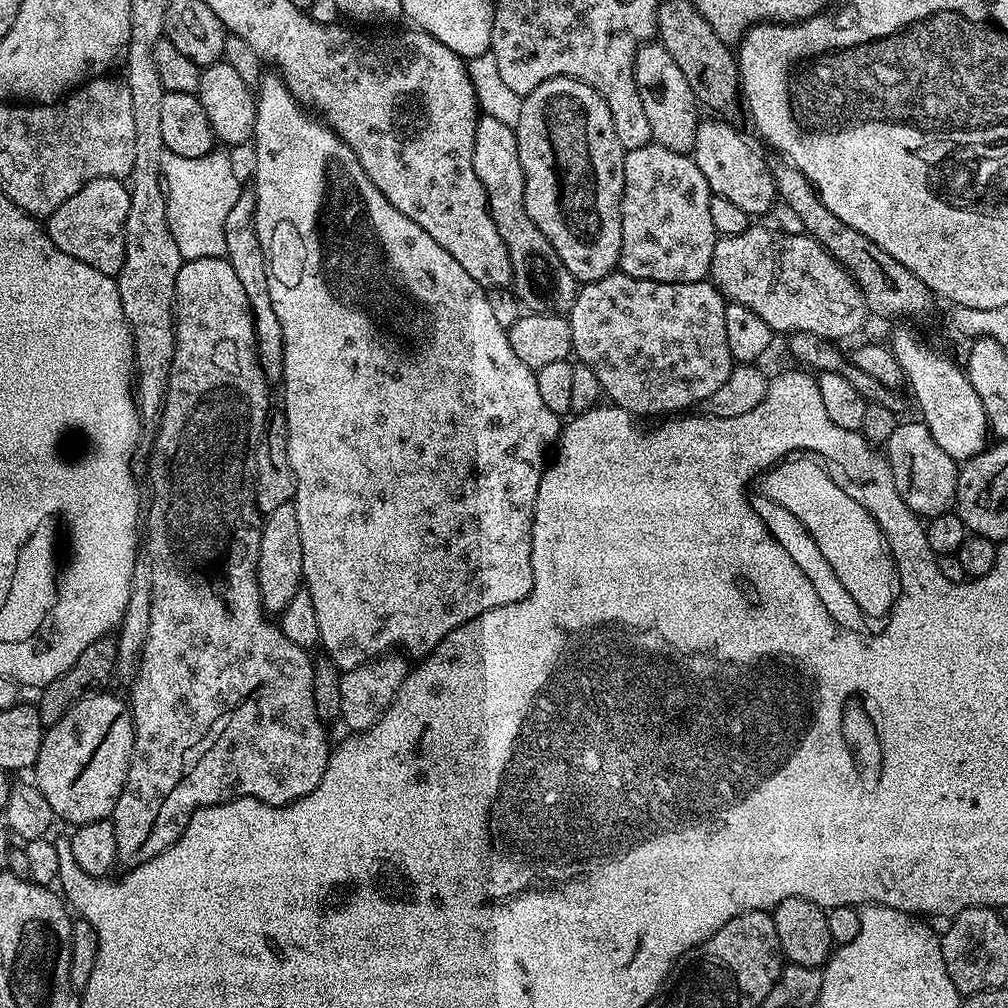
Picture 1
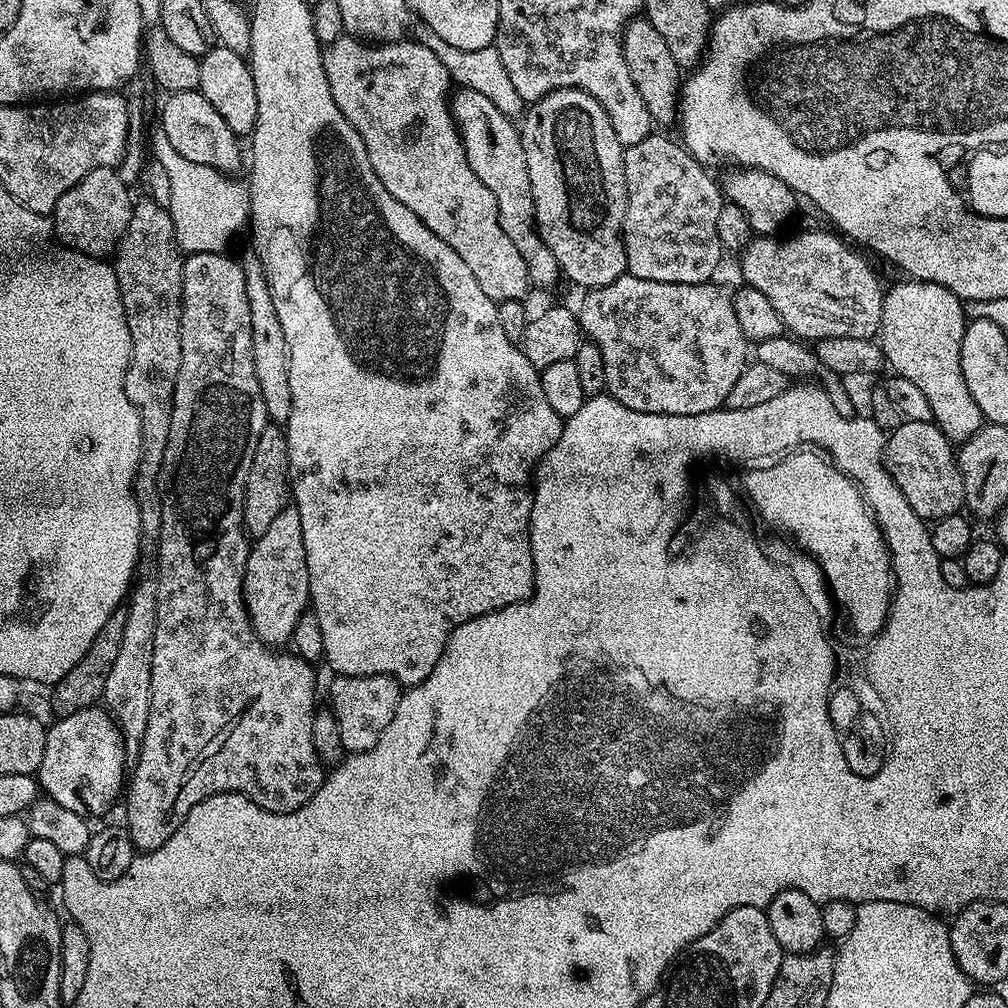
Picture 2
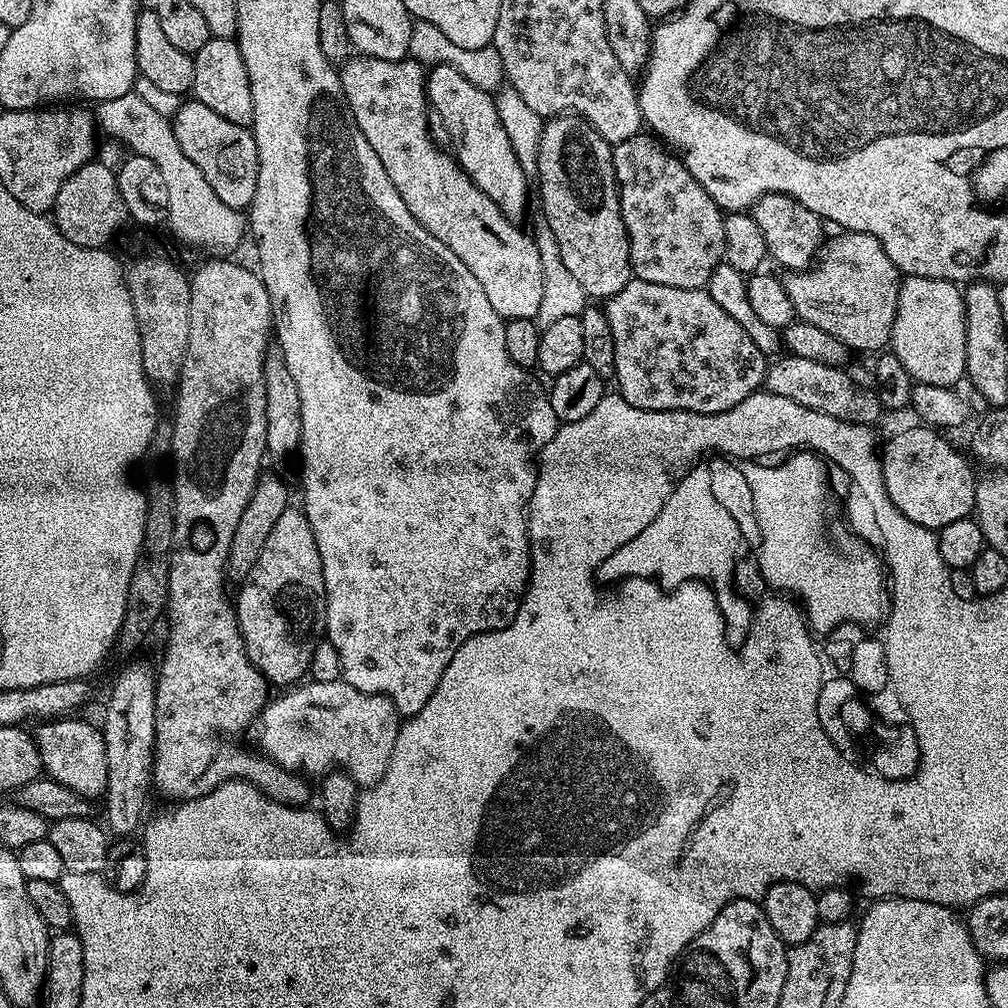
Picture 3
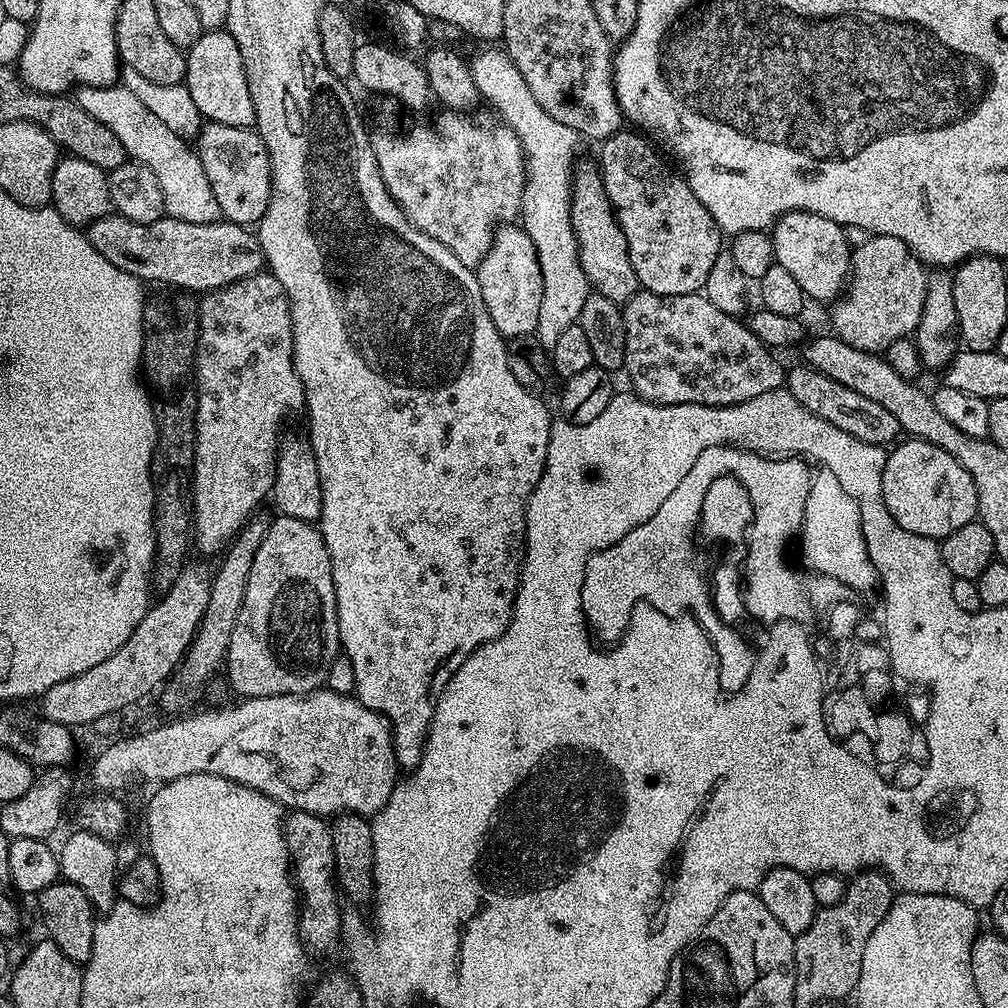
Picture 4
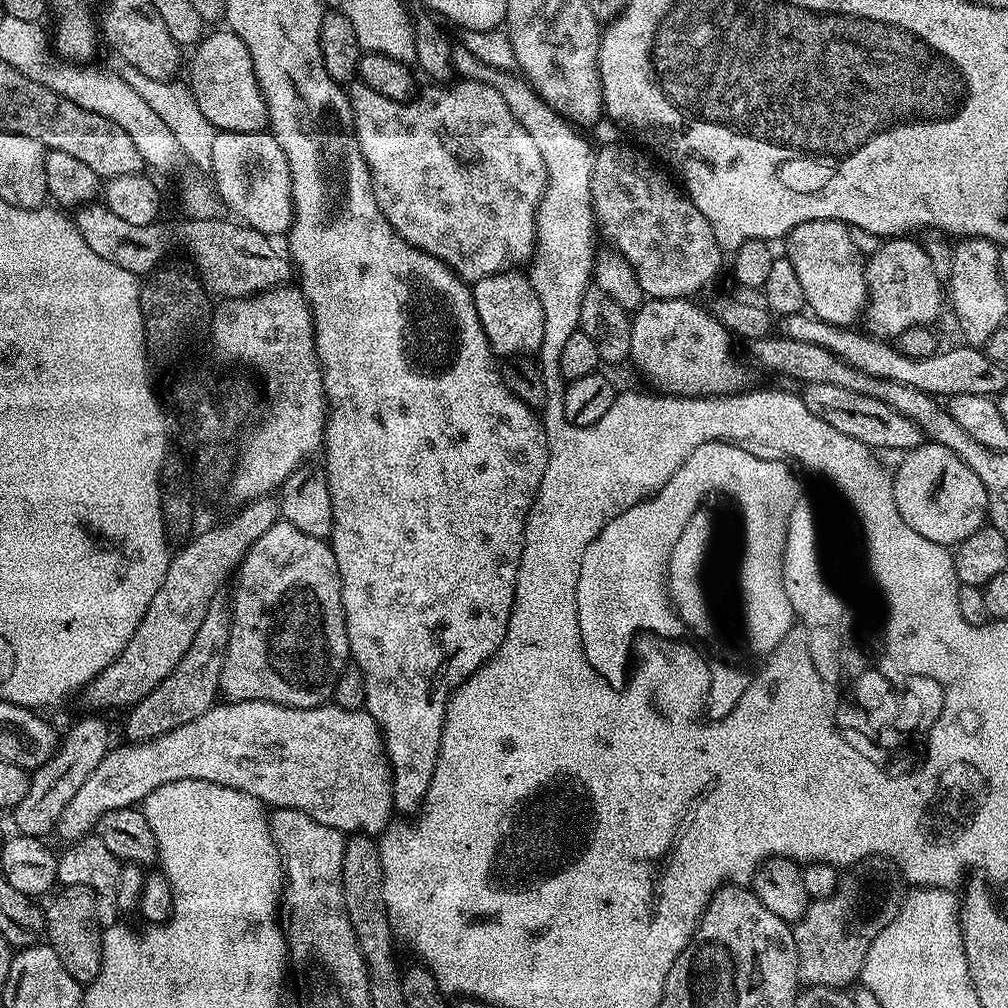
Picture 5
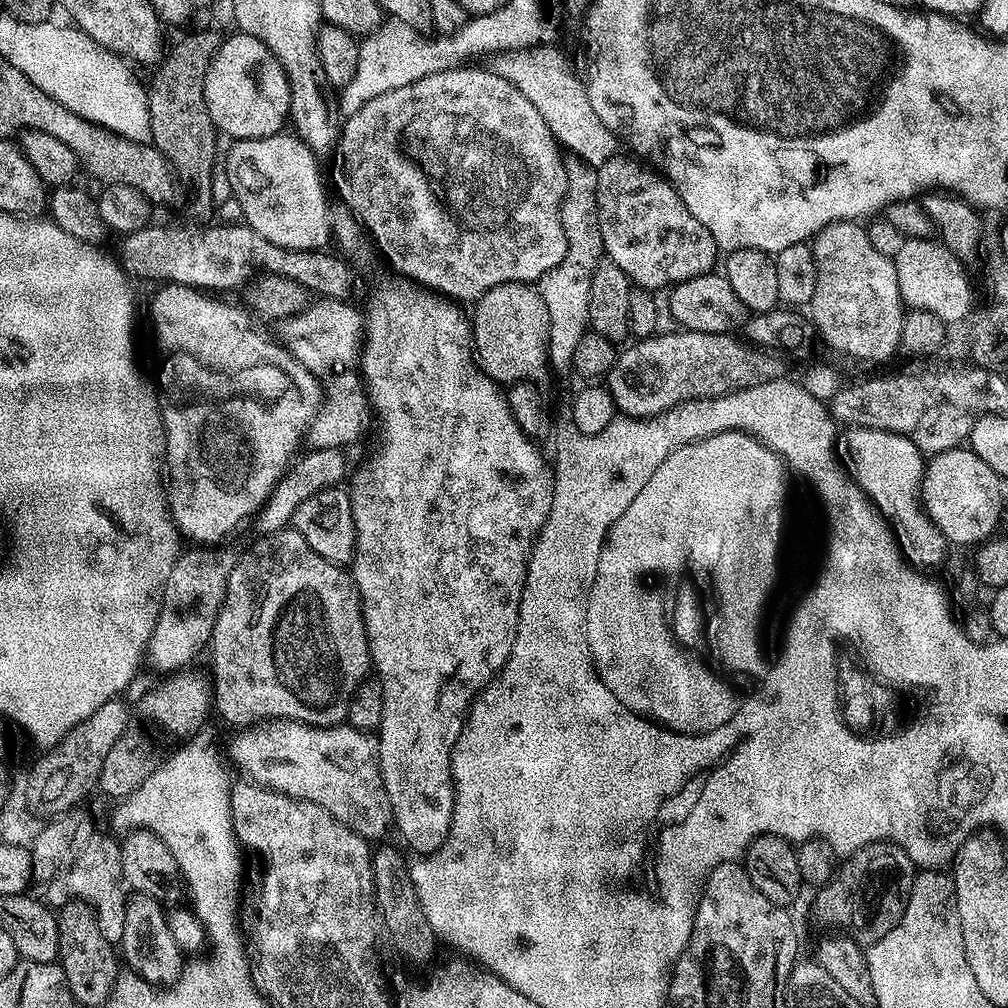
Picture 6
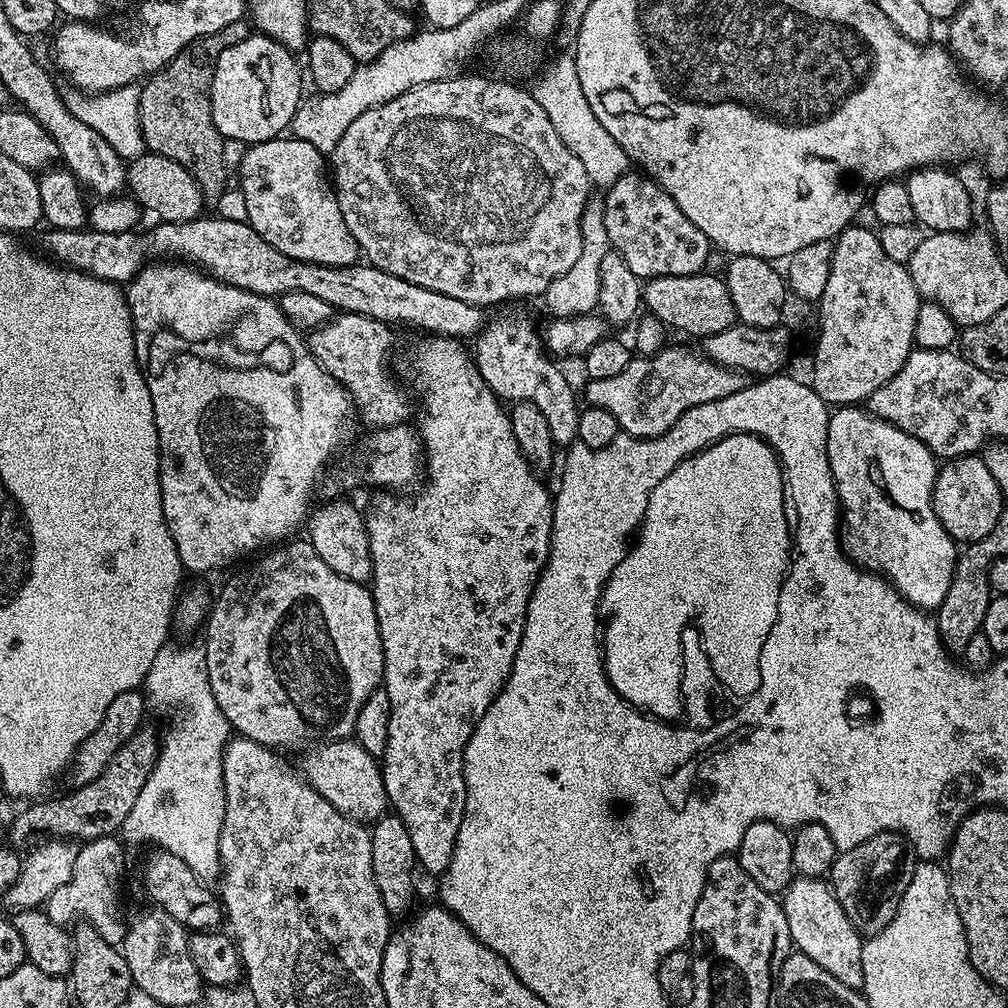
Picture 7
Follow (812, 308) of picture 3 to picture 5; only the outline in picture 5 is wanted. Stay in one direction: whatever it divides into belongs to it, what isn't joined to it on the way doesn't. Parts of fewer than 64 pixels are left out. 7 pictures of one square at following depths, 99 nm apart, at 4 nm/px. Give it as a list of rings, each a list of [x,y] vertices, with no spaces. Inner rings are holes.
[[[888,238],[881,243],[879,250],[867,257],[869,307],[868,316],[876,327],[875,335],[880,338],[895,338],[902,330],[910,330],[910,326],[923,324],[935,325],[940,311],[945,311],[946,296],[942,291],[942,277],[936,272],[936,265],[926,254],[926,250],[912,238]]]

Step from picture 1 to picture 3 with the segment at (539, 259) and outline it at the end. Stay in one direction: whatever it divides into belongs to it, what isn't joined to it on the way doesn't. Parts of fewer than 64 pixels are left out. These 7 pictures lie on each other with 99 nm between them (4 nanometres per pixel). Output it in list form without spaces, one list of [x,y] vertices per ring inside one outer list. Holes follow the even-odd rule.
[[[434,65],[426,72],[426,91],[431,111],[440,115],[452,144],[456,147],[454,159],[464,173],[476,183],[478,190],[498,206],[506,219],[520,222],[528,208],[529,173],[518,162],[506,126],[498,118],[496,101],[489,93],[472,85],[452,65]]]

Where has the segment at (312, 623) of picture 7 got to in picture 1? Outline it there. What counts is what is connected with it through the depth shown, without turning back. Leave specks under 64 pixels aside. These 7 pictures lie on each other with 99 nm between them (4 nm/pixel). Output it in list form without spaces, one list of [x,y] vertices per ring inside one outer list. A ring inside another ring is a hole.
[[[295,503],[278,506],[278,510],[267,513],[263,517],[260,530],[260,545],[258,546],[258,566],[256,567],[256,581],[260,591],[260,601],[264,604],[265,613],[279,614],[294,598],[296,592],[301,591],[304,571],[302,570],[302,534],[298,534],[298,514]]]

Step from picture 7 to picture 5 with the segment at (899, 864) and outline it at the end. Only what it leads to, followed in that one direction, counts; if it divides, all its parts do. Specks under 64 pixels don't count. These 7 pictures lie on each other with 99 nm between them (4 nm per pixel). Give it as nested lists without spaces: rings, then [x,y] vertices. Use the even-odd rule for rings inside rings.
[[[867,856],[865,860],[851,865],[850,870],[841,875],[834,894],[830,894],[830,898],[812,900],[808,909],[804,911],[804,916],[795,921],[792,933],[800,959],[801,977],[808,984],[821,984],[827,988],[841,990],[847,989],[853,983],[851,980],[855,981],[859,977],[860,971],[864,969],[866,954],[870,950],[874,938],[878,938],[878,934],[882,934],[882,930],[886,930],[886,926],[890,926],[890,922],[894,922],[894,918],[900,913],[905,895],[904,873],[888,857]]]

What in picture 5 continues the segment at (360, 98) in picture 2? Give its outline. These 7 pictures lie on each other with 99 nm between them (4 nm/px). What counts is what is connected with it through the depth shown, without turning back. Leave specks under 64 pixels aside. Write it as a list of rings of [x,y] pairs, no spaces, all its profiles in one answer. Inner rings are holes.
[[[505,270],[496,276],[488,277],[486,282],[476,282],[471,285],[480,326],[493,353],[500,358],[536,354],[546,344],[542,302],[538,302],[538,294],[534,294],[532,281],[527,275],[515,276],[514,273],[515,271]]]

